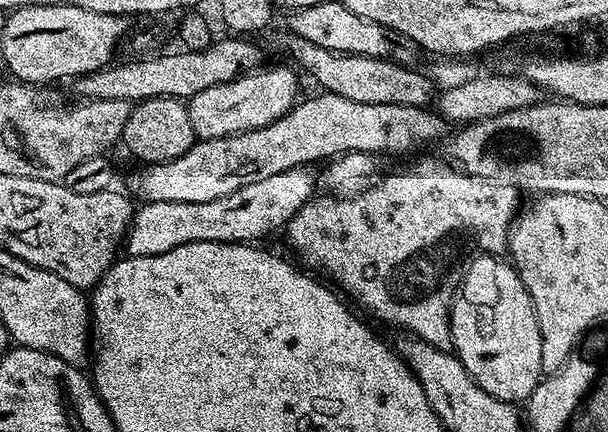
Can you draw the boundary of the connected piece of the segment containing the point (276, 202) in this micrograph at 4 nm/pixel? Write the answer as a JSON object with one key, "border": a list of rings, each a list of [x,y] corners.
{"border":[[[294,167],[285,173],[277,173],[274,177],[265,177],[265,181],[255,181],[253,185],[245,185],[241,189],[237,189],[237,193],[229,193],[225,197],[217,197],[217,201],[201,201],[200,203],[178,203],[177,201],[153,201],[152,203],[143,203],[136,210],[134,218],[131,219],[131,228],[127,231],[125,240],[125,251],[128,256],[136,255],[137,257],[145,257],[146,255],[160,255],[161,253],[169,253],[169,249],[177,249],[177,245],[189,245],[197,241],[213,241],[214,243],[245,243],[248,245],[254,244],[256,241],[263,241],[270,231],[286,228],[287,222],[293,218],[297,212],[307,204],[311,199],[316,198],[317,190],[315,191],[315,179],[317,183],[317,175],[314,175],[314,170],[307,167]]]}

